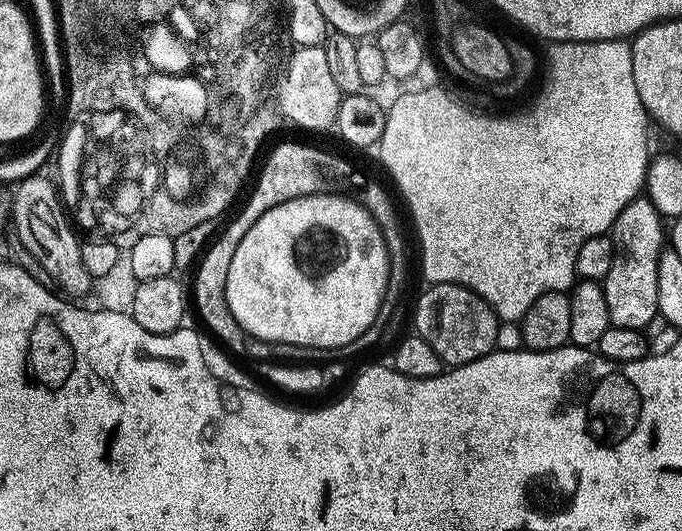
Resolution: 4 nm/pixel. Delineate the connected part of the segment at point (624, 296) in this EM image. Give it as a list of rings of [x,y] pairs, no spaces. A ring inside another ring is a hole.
[[[644,194],[630,201],[622,210],[622,214],[618,214],[618,218],[612,223],[610,235],[612,244],[616,247],[614,266],[602,282],[608,323],[611,327],[644,330],[652,319],[657,319],[659,306],[656,262],[662,251],[661,245],[666,240],[665,229],[664,232],[660,229],[660,223],[660,213]]]

